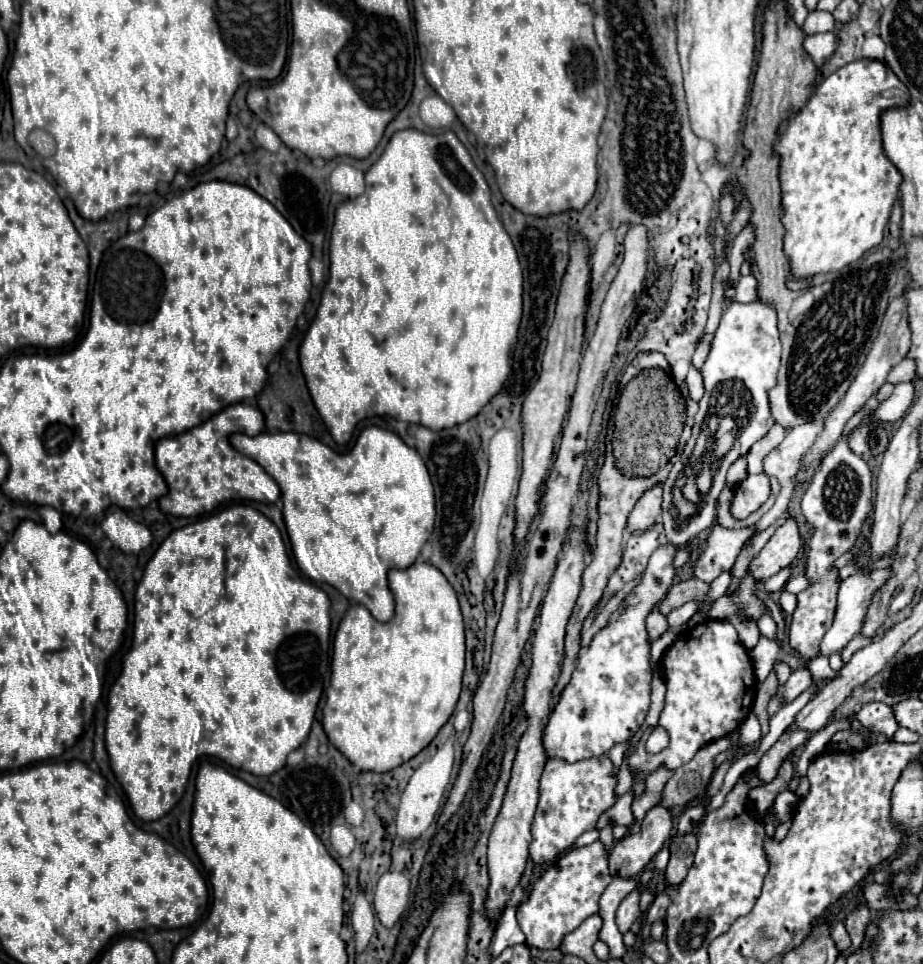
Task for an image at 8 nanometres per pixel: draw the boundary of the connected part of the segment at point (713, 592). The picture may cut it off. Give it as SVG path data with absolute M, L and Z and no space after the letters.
M724 571L724 573L720 573L720 575L712 581L708 597L710 597L710 599L718 599L720 595L724 595L724 593L726 593L728 585L730 585L730 573L726 573L726 571Z

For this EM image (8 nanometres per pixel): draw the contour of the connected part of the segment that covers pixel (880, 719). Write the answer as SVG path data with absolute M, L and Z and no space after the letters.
M866 703L858 713L856 719L872 731L880 731L882 735L886 735L888 739L894 737L894 733L898 731L898 721L894 717L894 711L890 705L884 703Z

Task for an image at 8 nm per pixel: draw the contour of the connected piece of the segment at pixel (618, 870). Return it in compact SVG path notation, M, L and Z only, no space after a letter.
M664 805L652 807L638 833L626 835L610 851L612 877L638 877L648 861L670 841L672 809Z

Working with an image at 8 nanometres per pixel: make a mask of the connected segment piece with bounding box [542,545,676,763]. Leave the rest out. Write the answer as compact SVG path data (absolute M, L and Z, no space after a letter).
M664 545L652 553L640 583L622 599L618 611L610 617L606 627L602 627L592 637L590 645L580 651L576 669L560 693L558 703L548 713L548 721L542 729L546 759L576 763L580 759L598 757L608 753L614 745L626 743L642 727L650 707L652 687L652 659L646 617L664 599L672 585L674 553L674 545Z

